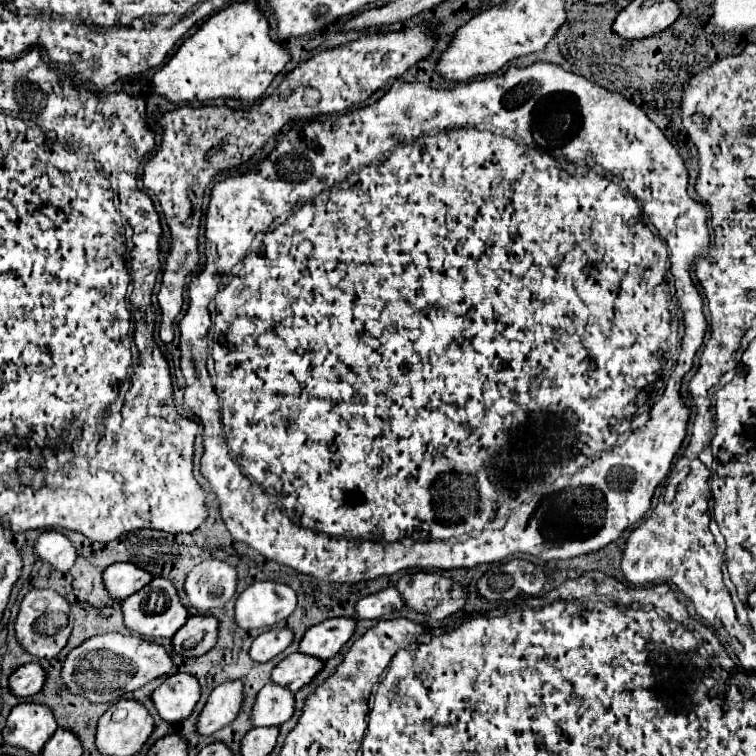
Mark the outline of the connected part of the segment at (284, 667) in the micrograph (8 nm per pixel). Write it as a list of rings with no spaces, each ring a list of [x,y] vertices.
[[[296,652],[284,658],[274,670],[272,670],[272,682],[290,688],[292,692],[298,692],[302,686],[310,684],[310,680],[324,668],[324,662],[320,658]]]

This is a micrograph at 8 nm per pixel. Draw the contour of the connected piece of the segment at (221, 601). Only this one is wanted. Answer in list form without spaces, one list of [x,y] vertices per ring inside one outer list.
[[[206,560],[192,568],[184,582],[184,590],[200,612],[222,608],[236,592],[238,572],[232,564],[222,560]]]

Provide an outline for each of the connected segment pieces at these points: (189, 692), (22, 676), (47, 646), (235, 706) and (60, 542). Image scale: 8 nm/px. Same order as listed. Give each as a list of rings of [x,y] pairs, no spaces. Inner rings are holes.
[[[174,674],[164,680],[162,686],[158,686],[152,694],[154,706],[158,714],[170,722],[182,722],[186,720],[196,702],[200,700],[200,684],[192,674]]]
[[[38,662],[22,664],[12,676],[10,676],[10,688],[16,696],[28,698],[42,690],[46,682],[46,670]]]
[[[30,590],[26,594],[20,606],[20,614],[16,618],[16,636],[28,654],[36,656],[38,660],[52,660],[66,646],[70,632],[70,604],[64,596],[54,590]]]
[[[230,680],[216,686],[200,714],[198,732],[214,734],[216,730],[228,726],[240,712],[244,702],[244,684],[240,680]]]
[[[46,530],[40,534],[36,542],[36,554],[38,558],[50,562],[60,572],[70,570],[76,562],[74,544],[62,532],[56,532],[56,530]]]

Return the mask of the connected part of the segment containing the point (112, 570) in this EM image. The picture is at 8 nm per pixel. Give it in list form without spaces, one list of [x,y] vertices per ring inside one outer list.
[[[130,562],[112,564],[104,570],[104,586],[112,594],[112,598],[120,598],[120,600],[142,590],[150,580],[152,580],[150,572],[138,568]]]

